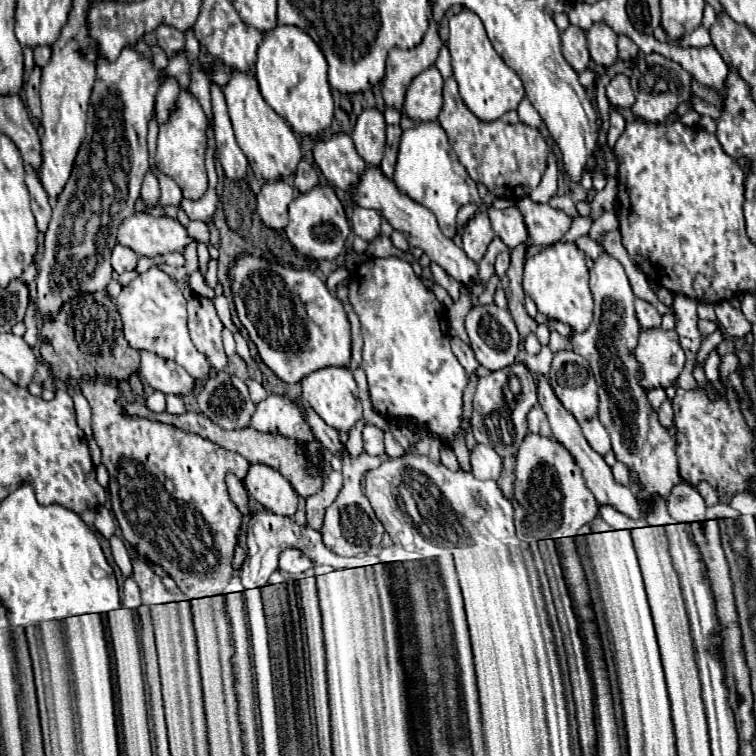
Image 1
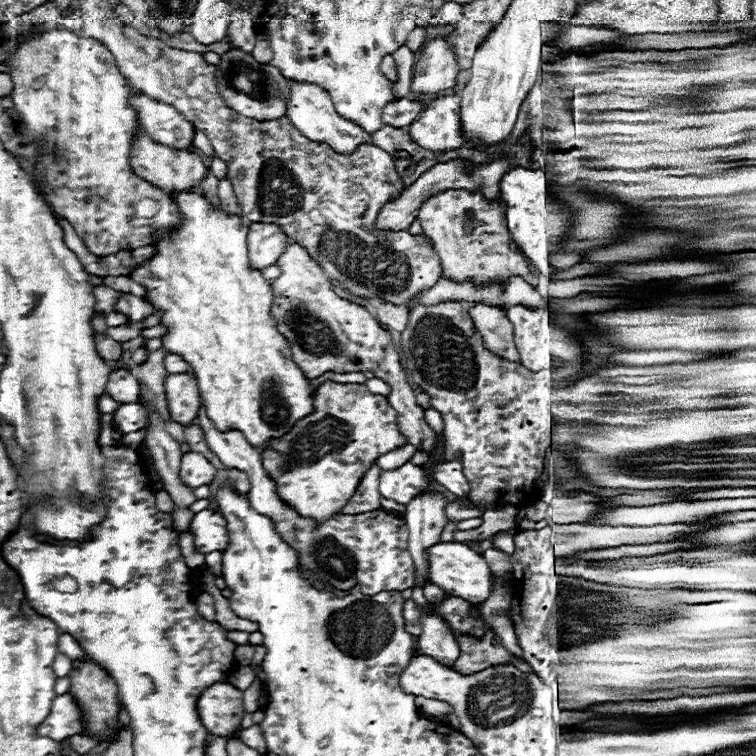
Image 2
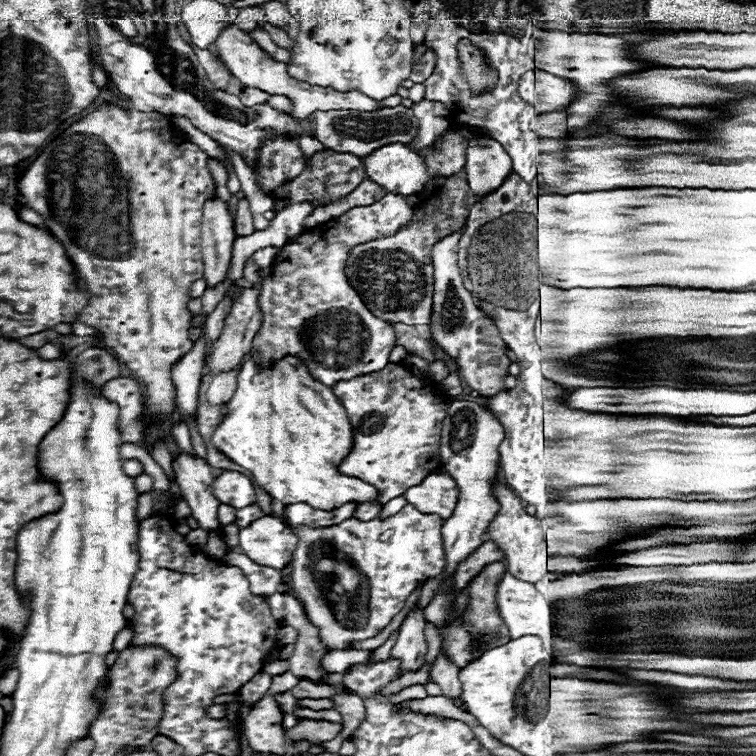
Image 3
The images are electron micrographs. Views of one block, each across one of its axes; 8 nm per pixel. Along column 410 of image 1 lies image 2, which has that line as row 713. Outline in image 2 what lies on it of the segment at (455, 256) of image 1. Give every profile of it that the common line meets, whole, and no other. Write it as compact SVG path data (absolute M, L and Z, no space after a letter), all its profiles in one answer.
M214 684L200 696L198 714L210 734L228 738L242 730L244 692L232 684Z

